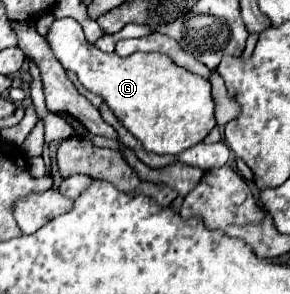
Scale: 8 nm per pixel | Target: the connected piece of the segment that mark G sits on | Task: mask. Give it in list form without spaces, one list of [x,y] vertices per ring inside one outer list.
[[[73,17],[57,19],[51,25],[47,41],[61,65],[73,71],[91,93],[103,97],[117,121],[149,153],[179,155],[201,143],[217,125],[211,83],[179,67],[169,55],[133,53],[121,57],[117,53],[103,53],[85,39],[81,25]]]

